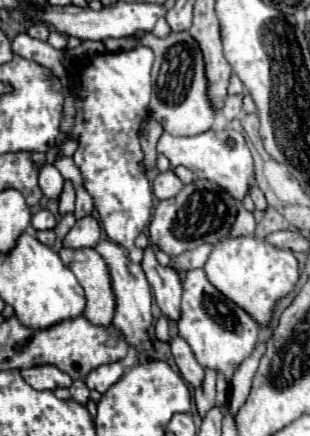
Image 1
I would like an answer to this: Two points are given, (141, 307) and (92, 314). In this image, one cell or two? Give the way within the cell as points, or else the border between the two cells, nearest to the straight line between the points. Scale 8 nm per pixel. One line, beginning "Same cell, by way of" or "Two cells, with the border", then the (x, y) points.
Two cells, with the border (95, 248), (105, 261), (111, 279), (111, 288), (115, 297), (115, 313), (112, 323)

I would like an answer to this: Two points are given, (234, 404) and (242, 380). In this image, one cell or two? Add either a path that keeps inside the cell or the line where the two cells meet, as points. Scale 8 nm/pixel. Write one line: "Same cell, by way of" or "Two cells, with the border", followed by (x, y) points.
Same cell, by way of (238, 392)

